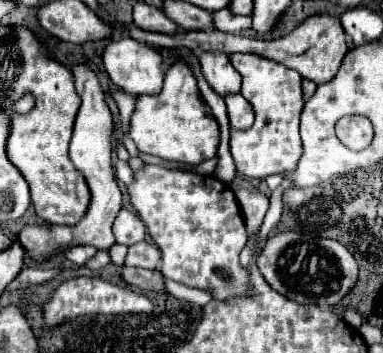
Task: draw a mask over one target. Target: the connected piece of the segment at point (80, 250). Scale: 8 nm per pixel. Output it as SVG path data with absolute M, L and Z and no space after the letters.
M81 245L81 247L73 247L65 253L65 257L77 265L85 265L93 255L97 253L95 247L87 247L87 245Z

